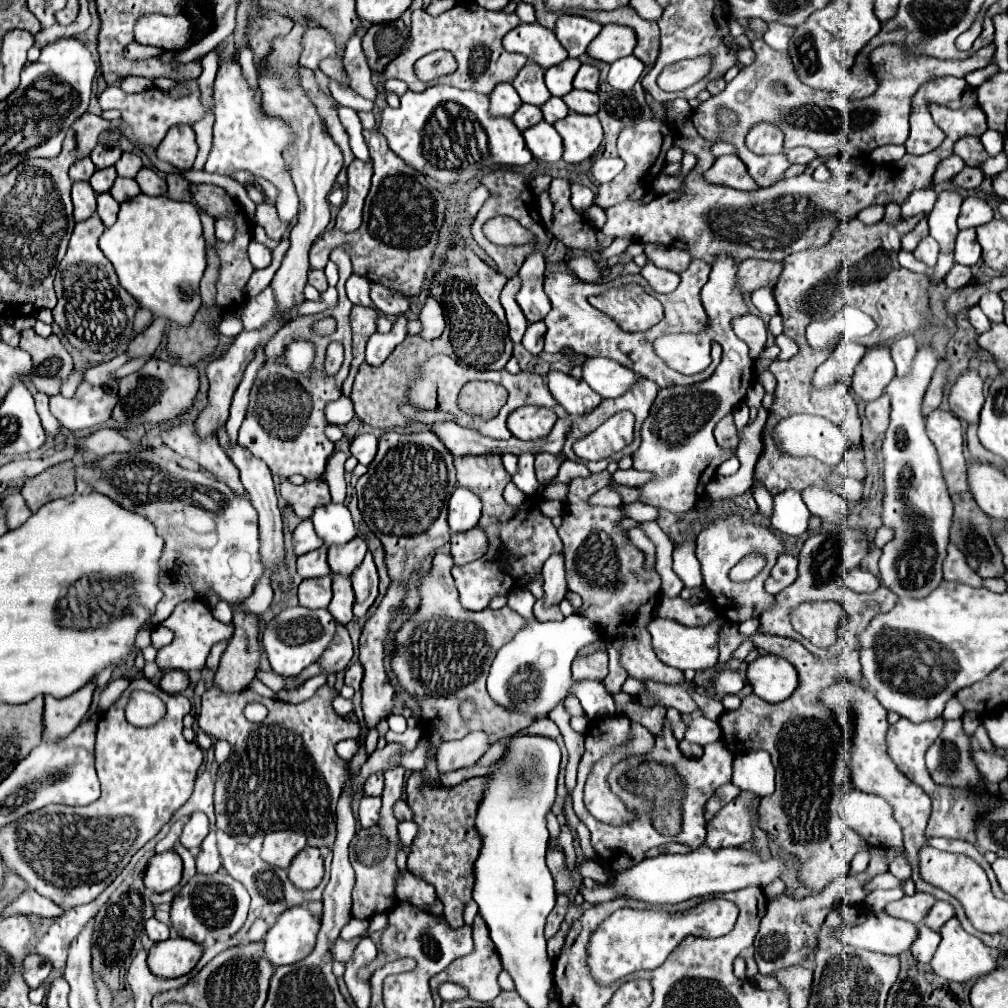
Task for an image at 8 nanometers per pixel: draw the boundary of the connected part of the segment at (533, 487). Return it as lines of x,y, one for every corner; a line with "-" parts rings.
524,452
518,456
518,472
512,476
512,482
528,496
542,492
542,484
534,474
534,454

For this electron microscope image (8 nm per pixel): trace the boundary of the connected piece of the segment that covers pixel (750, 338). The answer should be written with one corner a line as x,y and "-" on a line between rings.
754,314
736,316
736,320
732,320
732,330
740,340
748,344
750,356
752,360
756,360
766,346
766,324
762,322
762,318

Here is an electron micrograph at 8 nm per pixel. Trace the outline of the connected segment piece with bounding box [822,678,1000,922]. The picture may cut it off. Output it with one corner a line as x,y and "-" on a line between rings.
840,678
836,684
830,684
828,688
824,688
822,692
822,704
832,710
838,718
838,722
844,722
846,720
846,714
852,716
854,720
854,734
852,734
852,760
850,760
850,768
852,768
852,782
864,790
864,792
872,792
872,794
878,794
878,796
884,796
892,808
894,808
894,818
898,820
898,824
902,826
902,832
904,832
904,850
910,858
910,864
914,868
914,874
912,874
912,880
916,882
916,890
918,892
928,892
932,894
936,900
944,900
944,902
950,902
954,904
954,910
956,910
956,918
960,922
968,920
962,906
952,898
948,896
948,892
940,890
940,888
934,888
932,884
928,884
926,880
922,880
918,876
918,850
924,848
926,844
932,844
934,848
938,850
946,850
946,852
958,852
958,854
966,854
974,860
978,860
978,864
986,870
986,874
990,876
990,882
992,882
992,890
1000,890
998,886
998,880
994,876
994,870
992,866
986,862
984,854
980,854
976,850
974,844
966,842
966,840
948,840
948,838
926,838
926,827
928,824
929,816
932,809
932,800
916,784
912,784
904,774
900,774
900,770
894,766
894,762
888,758
886,754
886,732
888,732
888,722
886,722
886,710
880,706
880,702
876,700
876,696
870,692
868,686
864,684
850,684
850,680
844,680

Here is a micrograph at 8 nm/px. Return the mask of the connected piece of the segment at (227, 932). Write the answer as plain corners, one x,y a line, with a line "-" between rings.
194,874
190,882
174,896
170,910
170,924
178,936
190,938
194,942
204,942
206,938
220,938
236,934
248,914
250,896
246,888
228,874

